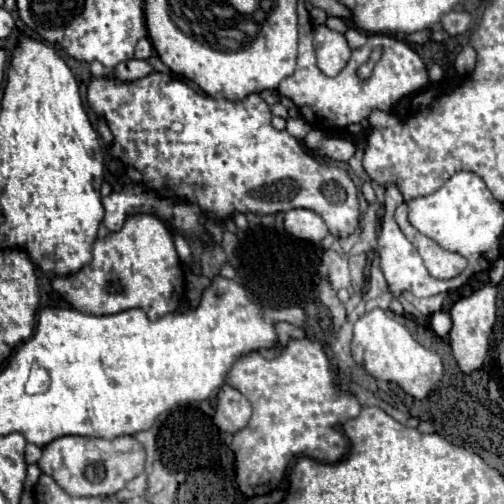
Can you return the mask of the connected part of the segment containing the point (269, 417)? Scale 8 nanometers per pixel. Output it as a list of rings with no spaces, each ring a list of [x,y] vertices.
[[[308,338],[302,340],[290,340],[286,348],[280,350],[280,354],[272,360],[262,358],[260,352],[248,354],[242,360],[238,360],[232,370],[228,372],[228,386],[236,388],[240,394],[244,394],[252,404],[252,418],[248,426],[234,434],[234,440],[230,448],[236,456],[236,482],[240,490],[248,496],[262,496],[268,494],[278,486],[278,482],[284,478],[286,468],[290,460],[296,456],[308,456],[320,462],[340,462],[348,452],[348,440],[346,436],[336,428],[340,424],[340,412],[360,412],[360,404],[352,394],[338,394],[332,384],[332,370],[330,360],[322,348],[320,342],[312,342]]]

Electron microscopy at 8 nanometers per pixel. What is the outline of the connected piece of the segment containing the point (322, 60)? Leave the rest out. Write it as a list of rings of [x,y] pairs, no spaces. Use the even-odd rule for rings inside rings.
[[[326,26],[314,28],[314,48],[318,58],[318,68],[326,76],[336,76],[350,60],[350,54],[352,54],[348,48],[346,36]]]

